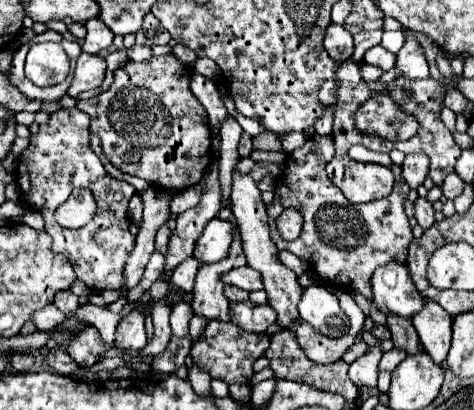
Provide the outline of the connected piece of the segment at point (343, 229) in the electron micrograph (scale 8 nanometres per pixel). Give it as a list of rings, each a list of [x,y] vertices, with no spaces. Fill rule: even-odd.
[[[310,136],[306,144],[292,154],[286,156],[280,176],[276,178],[276,198],[268,206],[268,218],[272,228],[272,240],[280,244],[280,250],[290,250],[292,254],[304,258],[312,270],[326,282],[340,286],[348,292],[360,292],[366,298],[372,298],[370,294],[370,278],[372,272],[388,264],[388,260],[400,260],[408,256],[408,246],[412,240],[412,228],[408,224],[408,216],[404,212],[404,202],[408,198],[408,184],[404,184],[402,168],[396,166],[388,154],[368,152],[364,150],[362,156],[368,156],[366,162],[382,164],[394,172],[394,190],[380,200],[368,202],[368,204],[352,204],[346,200],[346,196],[332,184],[332,180],[326,174],[326,164],[334,158],[334,140],[332,136]],[[284,208],[296,208],[302,218],[304,226],[296,240],[286,242],[278,228],[276,218]]]

